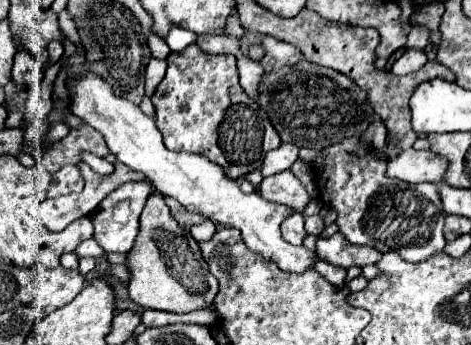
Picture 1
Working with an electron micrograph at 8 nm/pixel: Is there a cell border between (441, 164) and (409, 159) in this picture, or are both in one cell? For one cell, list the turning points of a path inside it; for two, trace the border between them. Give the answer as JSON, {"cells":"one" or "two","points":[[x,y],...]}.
{"cells":"one","points":[[425,167]]}

